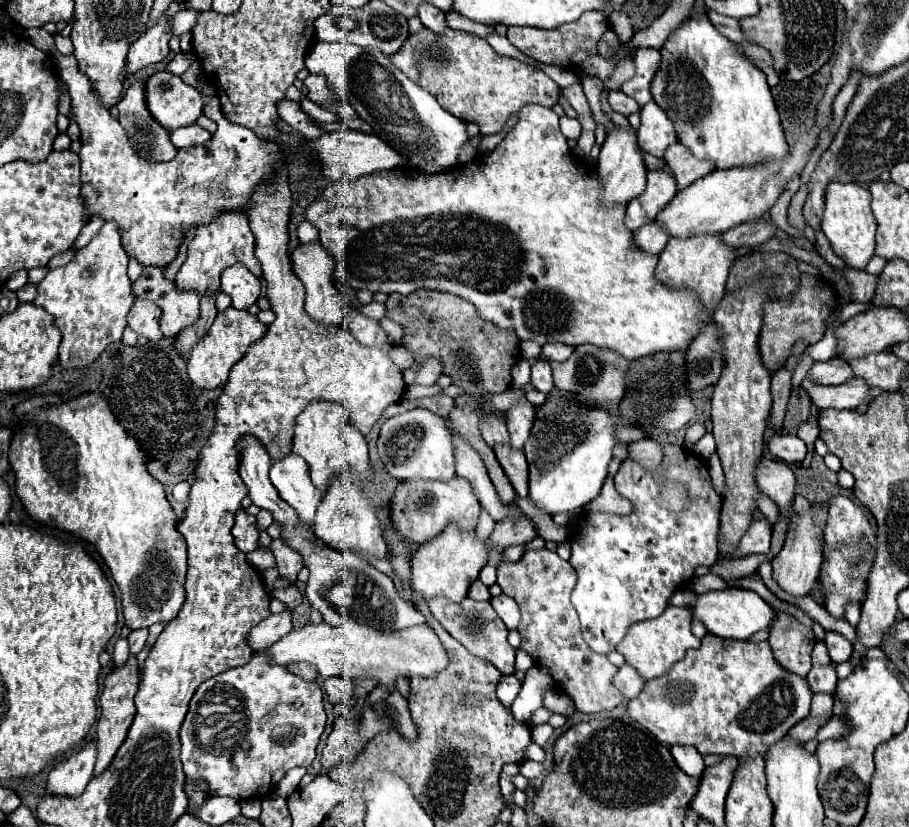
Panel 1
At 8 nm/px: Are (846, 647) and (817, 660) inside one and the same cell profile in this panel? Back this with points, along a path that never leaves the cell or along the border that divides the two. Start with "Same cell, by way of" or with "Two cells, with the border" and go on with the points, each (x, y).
Two cells, with the border (823, 641), (826, 645), (828, 654), (830, 655), (833, 664)

